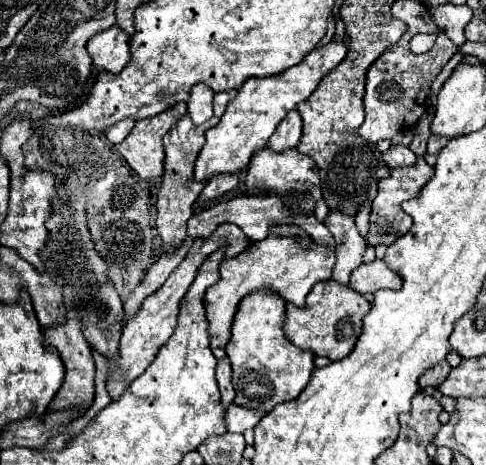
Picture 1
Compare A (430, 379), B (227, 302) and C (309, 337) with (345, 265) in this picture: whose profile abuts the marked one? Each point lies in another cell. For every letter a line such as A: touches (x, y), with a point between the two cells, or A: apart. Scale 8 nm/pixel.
A: apart
B: touches (334, 263)
C: touches (338, 282)

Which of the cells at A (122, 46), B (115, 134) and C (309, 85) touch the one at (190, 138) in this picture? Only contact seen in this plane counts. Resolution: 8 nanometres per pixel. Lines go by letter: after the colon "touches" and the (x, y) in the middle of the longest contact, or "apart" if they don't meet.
A: apart
B: apart
C: touches (197, 157)

